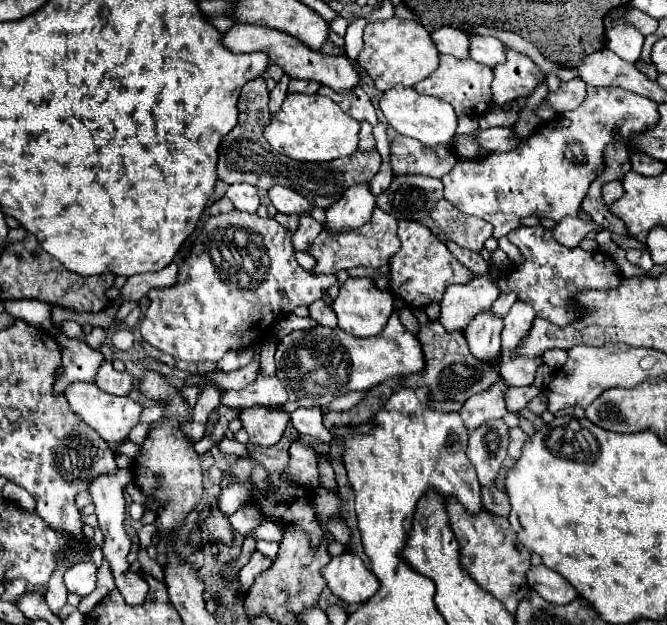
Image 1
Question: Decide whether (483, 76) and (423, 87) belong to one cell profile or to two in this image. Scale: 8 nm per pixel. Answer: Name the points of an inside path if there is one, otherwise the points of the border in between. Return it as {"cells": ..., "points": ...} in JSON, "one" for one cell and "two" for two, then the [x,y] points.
{"cells":"one","points":[[475,76],[436,91]]}

